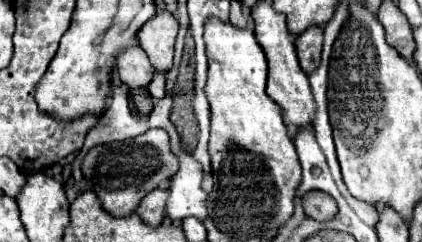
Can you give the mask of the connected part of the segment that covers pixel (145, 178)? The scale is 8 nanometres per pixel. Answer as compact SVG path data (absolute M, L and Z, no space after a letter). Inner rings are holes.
M148 130L134 140L112 142L92 148L82 162L82 172L88 186L100 198L104 210L108 210L112 216L130 216L138 208L136 214L144 218L146 224L160 226L164 220L168 190L158 186L162 186L178 172L178 158L170 150L170 138L166 130Z

